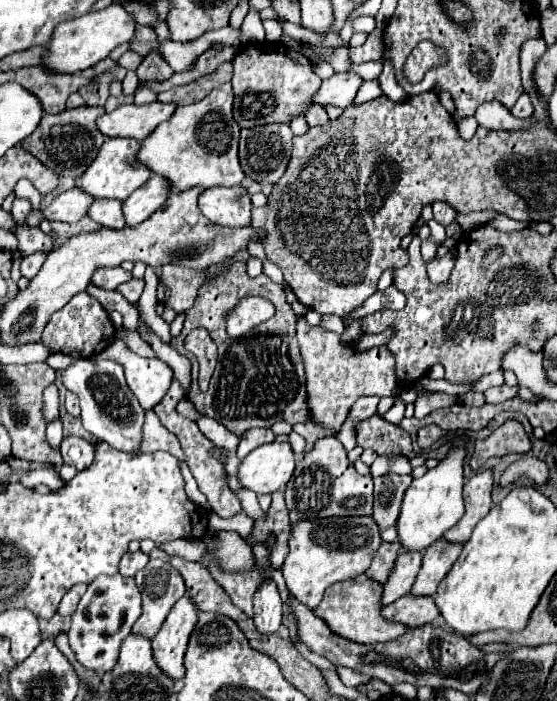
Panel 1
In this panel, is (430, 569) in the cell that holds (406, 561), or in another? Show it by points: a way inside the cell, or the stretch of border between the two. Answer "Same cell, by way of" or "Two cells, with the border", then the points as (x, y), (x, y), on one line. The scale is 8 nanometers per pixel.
Two cells, with the border (409, 593), (411, 591), (411, 586), (413, 586), (413, 584), (415, 583), (416, 575), (419, 573), (421, 567), (423, 557), (422, 552)

